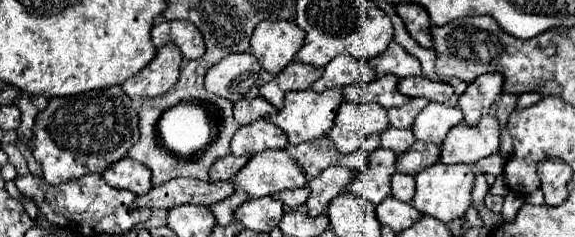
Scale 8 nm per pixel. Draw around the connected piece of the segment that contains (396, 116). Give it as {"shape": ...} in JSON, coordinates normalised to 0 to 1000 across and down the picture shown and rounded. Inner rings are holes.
{"shape":[[[717,418],[713,435],[699,443],[699,451],[682,451],[675,460],[675,494],[678,494],[678,536],[699,536],[699,544],[713,544],[723,485],[744,443],[741,418]]]}

